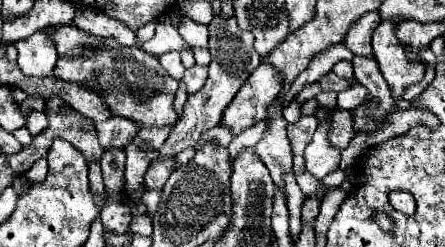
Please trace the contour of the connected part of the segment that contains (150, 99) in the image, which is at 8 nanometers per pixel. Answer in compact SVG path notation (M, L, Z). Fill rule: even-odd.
M100 37L100 41L104 41L100 53L94 55L88 53L88 57L74 57L74 59L58 57L54 77L74 83L84 83L90 77L100 77L104 87L100 87L96 93L104 99L112 115L134 119L142 123L142 127L154 127L154 125L164 127L176 123L176 113L172 109L172 103L178 83L174 77L168 77L168 73L164 73L158 59L142 49L124 47L114 37ZM108 79L110 79L110 87L106 83Z

